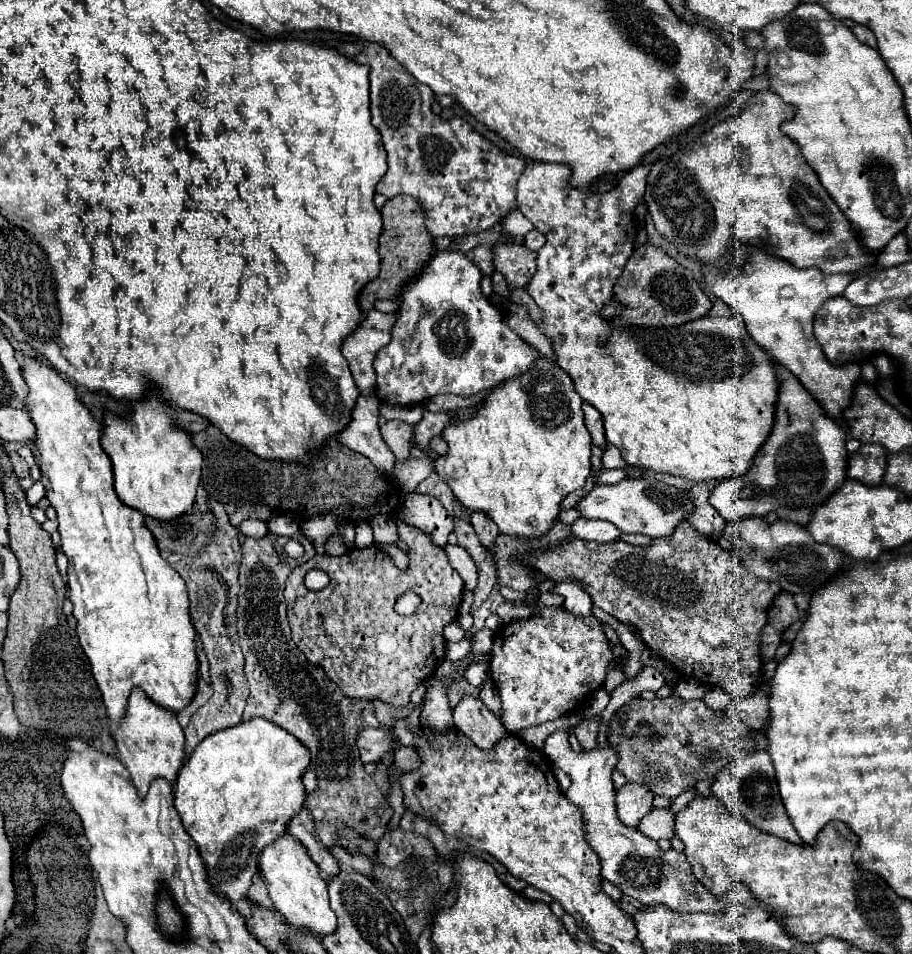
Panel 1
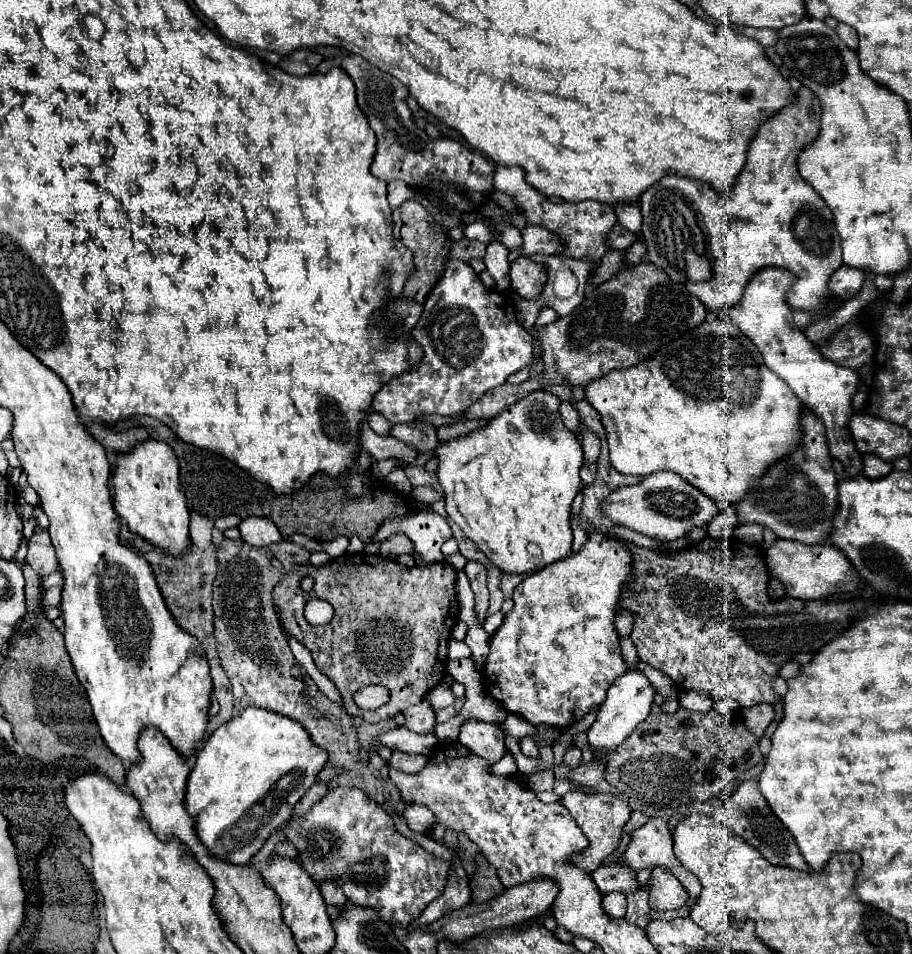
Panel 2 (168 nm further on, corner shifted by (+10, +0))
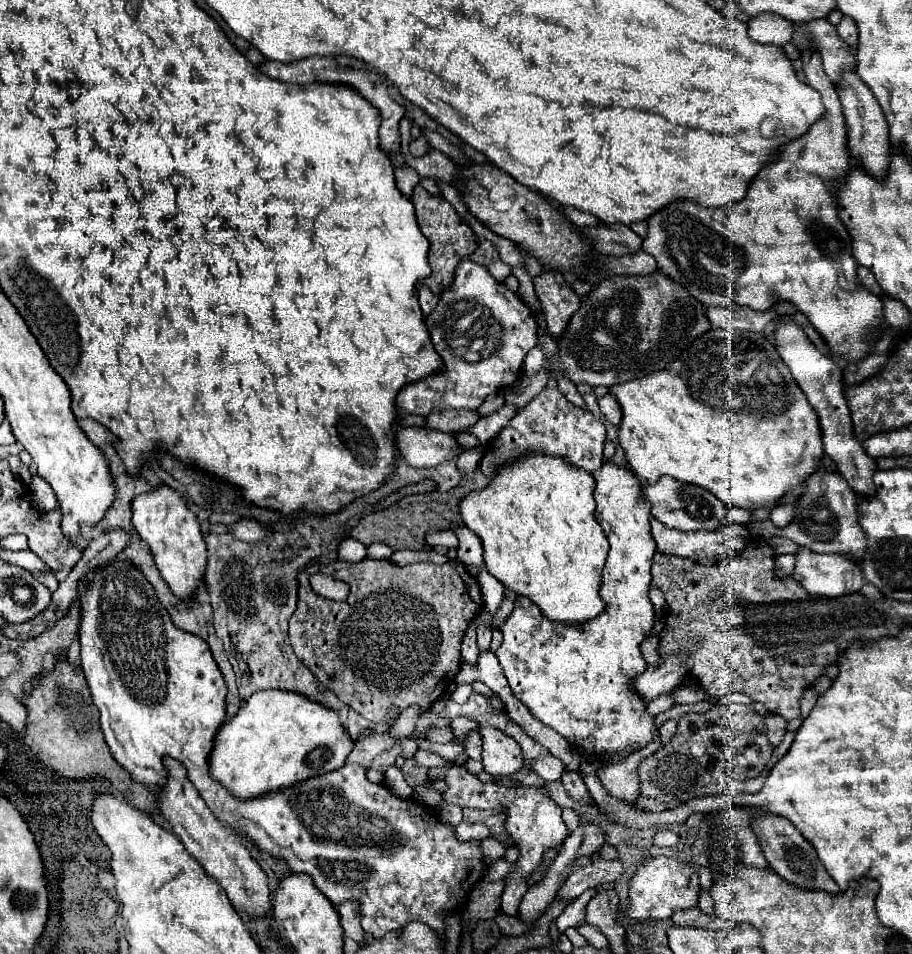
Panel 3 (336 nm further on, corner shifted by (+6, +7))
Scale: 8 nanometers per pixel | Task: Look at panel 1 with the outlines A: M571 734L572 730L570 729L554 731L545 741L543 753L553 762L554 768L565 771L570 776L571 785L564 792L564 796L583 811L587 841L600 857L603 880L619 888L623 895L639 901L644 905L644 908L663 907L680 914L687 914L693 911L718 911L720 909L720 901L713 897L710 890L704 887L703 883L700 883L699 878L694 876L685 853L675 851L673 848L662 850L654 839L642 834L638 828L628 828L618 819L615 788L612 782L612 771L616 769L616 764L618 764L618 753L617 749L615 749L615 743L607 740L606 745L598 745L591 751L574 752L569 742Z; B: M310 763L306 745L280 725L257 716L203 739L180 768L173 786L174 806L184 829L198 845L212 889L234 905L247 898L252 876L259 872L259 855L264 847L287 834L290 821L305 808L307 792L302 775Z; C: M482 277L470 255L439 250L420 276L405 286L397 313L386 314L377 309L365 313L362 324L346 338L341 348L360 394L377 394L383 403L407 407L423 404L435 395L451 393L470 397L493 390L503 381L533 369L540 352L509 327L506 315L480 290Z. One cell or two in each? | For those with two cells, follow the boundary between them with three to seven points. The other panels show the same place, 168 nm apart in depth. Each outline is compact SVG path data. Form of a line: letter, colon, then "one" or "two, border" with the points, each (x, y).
A: one
B: one
C: two, border (396, 313), (390, 333), (391, 339), (375, 353), (372, 363), (376, 376), (375, 393)

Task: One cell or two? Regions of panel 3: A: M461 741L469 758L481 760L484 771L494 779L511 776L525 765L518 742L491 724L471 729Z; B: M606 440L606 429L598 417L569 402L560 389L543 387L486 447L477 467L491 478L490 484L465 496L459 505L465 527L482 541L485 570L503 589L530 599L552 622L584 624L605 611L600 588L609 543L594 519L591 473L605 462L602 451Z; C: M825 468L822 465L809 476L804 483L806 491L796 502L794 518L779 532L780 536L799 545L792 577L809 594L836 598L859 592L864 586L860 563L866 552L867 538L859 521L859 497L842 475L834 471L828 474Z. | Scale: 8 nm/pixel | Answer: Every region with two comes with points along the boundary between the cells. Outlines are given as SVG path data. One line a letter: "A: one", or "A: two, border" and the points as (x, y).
A: two, border (479, 727), (478, 731), (482, 742), (481, 759)
B: two, border (590, 473), (575, 467), (559, 456), (529, 453), (503, 465), (492, 478)
C: two, border (799, 547), (805, 546), (815, 553), (844, 553), (859, 564)

